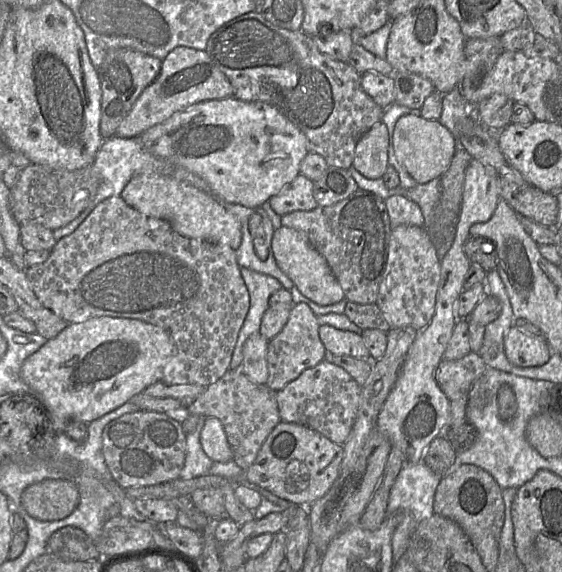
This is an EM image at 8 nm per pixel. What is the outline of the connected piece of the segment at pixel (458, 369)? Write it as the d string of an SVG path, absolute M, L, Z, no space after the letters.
M469 352L458 360L443 359L436 370L435 379L451 401L468 395L474 382L486 369L487 366L479 354Z

